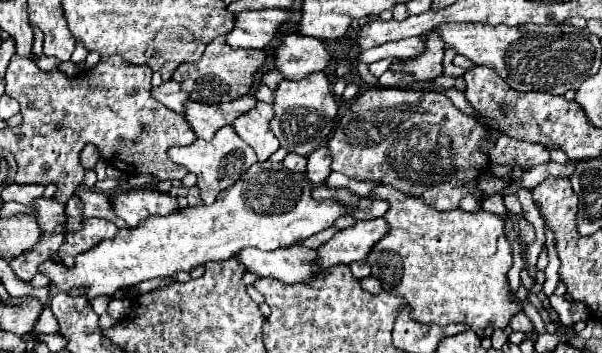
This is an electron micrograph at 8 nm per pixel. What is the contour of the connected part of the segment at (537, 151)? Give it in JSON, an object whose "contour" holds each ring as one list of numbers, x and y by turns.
{"contour":[[371,88,365,90,353,106,337,118,337,126,327,142,331,152,331,170,343,172,349,178,389,184,403,194,423,198,425,204,435,210,455,210,459,208,461,198,467,194,483,200,493,194,503,194,503,190,513,182,513,170,527,170,537,164,547,164,549,150,541,144,519,142,509,136,501,136,491,148,477,148,475,134,471,134,471,116,463,114,453,106,445,94,423,92,423,90,405,90,405,88]]}

